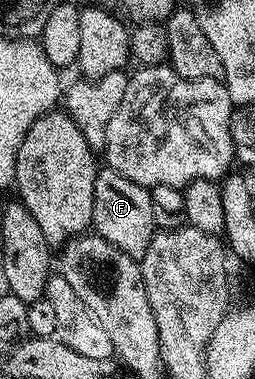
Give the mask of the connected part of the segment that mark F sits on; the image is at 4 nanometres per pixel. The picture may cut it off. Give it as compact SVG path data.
M101 169L94 180L92 226L95 233L105 238L114 248L129 254L131 258L143 259L156 230L149 187L134 184L134 180L126 180L126 176L113 170Z

